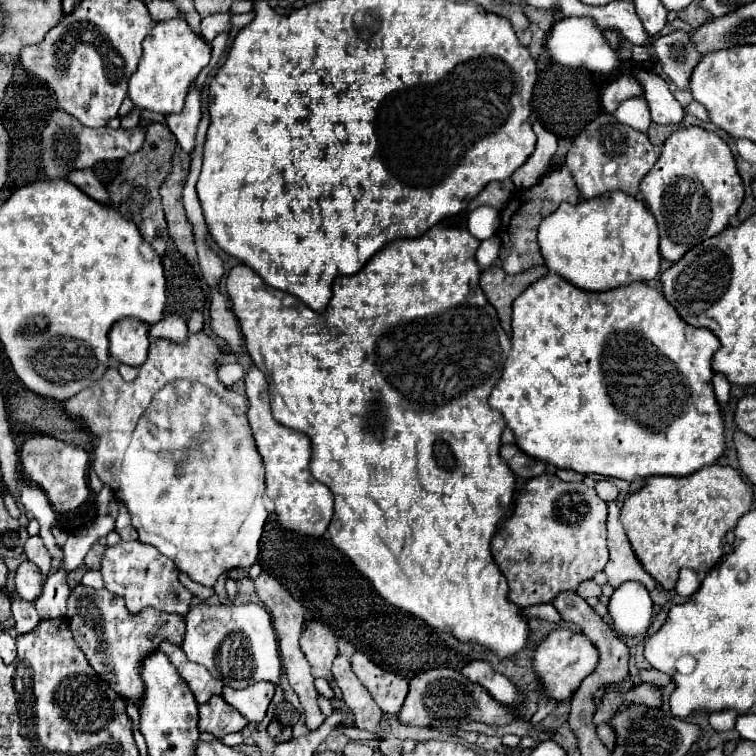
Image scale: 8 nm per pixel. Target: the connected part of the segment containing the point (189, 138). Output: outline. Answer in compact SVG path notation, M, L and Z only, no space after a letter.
M191 87L185 97L183 111L167 115L167 127L175 135L177 143L185 153L193 153L199 121L201 121L201 93L197 87Z

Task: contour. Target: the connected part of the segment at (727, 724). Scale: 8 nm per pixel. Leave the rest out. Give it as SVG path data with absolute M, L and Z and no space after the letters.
M719 711L719 713L711 713L709 715L709 723L715 731L729 731L735 727L735 719L737 719L737 711Z

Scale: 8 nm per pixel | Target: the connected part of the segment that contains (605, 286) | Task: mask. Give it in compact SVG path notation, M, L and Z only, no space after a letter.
M611 191L607 195L581 201L577 205L561 203L559 209L547 219L543 219L539 227L539 247L549 271L561 275L571 285L583 291L611 291L631 283L647 283L659 275L661 253L659 253L659 231L651 211L645 207L641 199L631 199L621 191Z

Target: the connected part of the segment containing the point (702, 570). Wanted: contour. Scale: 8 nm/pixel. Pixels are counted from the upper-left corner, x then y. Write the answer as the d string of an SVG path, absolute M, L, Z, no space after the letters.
M713 463L687 477L649 477L639 491L631 493L625 499L623 509L621 509L621 523L641 567L665 591L671 591L675 589L679 571L683 567L693 569L699 575L699 579L703 579L719 563L719 559L723 557L727 531L735 529L737 521L747 511L751 511L751 503L753 503L753 489L739 475L739 471L729 465Z

